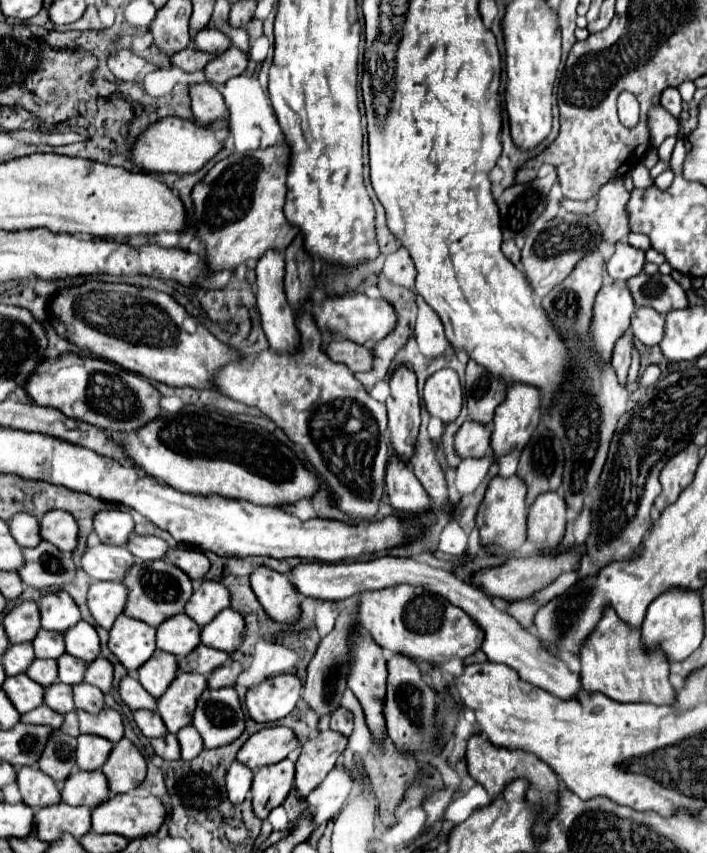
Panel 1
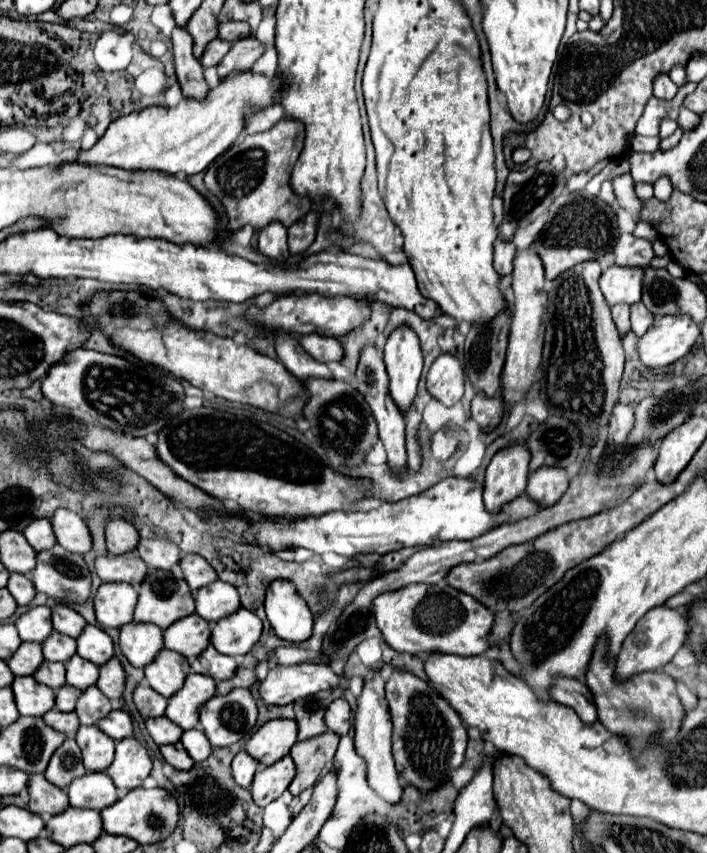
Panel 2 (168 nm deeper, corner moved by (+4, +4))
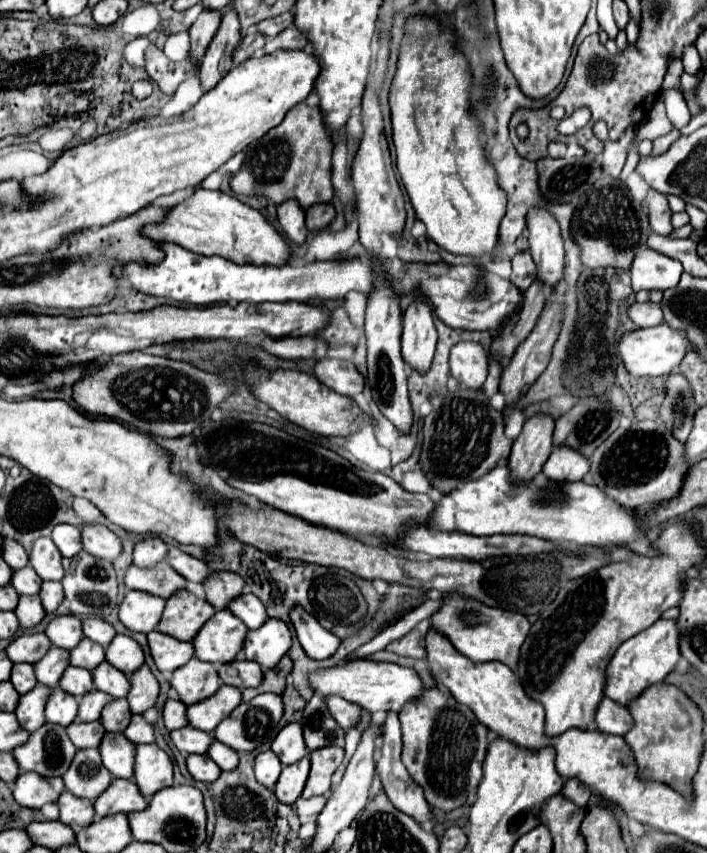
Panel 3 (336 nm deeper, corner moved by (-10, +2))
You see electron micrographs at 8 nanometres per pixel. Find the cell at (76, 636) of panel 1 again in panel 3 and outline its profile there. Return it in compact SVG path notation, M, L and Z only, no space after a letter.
M117 634L105 652L107 652L107 662L125 674L133 674L145 662L143 648L131 636Z

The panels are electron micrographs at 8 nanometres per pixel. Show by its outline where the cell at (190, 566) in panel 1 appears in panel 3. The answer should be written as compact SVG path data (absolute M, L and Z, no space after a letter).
M213 572L203 582L203 586L205 586L207 602L215 610L225 610L227 602L239 598L239 594L245 592L245 580L233 572Z

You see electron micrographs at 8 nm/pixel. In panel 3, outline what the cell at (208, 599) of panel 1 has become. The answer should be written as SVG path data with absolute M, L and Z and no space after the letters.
M243 594L243 596L235 598L233 602L229 602L227 608L235 616L239 616L247 624L249 630L257 630L259 626L263 626L263 622L269 620L263 602L255 594Z

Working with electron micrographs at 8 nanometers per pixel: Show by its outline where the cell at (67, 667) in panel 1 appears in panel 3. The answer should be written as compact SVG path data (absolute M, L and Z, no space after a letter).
M103 662L93 670L93 680L95 680L97 690L107 692L113 698L125 698L129 686L131 686L129 678L123 672L119 672L117 668L113 668L109 662Z

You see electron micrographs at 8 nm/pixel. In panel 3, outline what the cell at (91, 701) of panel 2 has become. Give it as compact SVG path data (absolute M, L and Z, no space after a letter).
M113 700L109 706L105 706L101 722L107 732L123 732L131 722L131 710L127 706L127 700Z

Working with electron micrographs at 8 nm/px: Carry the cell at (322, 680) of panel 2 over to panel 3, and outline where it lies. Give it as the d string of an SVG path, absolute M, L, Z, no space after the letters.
M353 660L339 664L335 668L317 670L309 674L309 682L315 692L323 696L341 696L349 702L359 704L367 712L401 712L407 702L419 700L423 696L423 680L413 668L403 668L389 662L373 662L373 660Z

